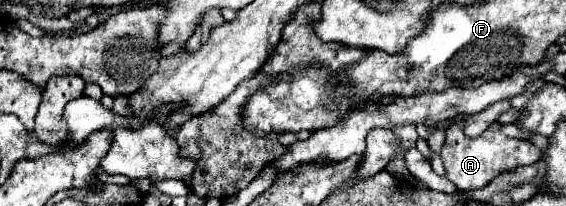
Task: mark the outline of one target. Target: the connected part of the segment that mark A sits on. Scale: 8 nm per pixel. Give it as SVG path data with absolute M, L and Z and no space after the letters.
M458 114L454 122L446 128L446 142L442 146L442 162L446 168L446 178L456 184L458 190L476 190L480 186L486 186L500 170L512 170L516 166L526 166L536 162L542 152L536 144L528 140L510 138L502 132L500 122L492 122L478 138L468 138L464 134L464 122L466 114Z

